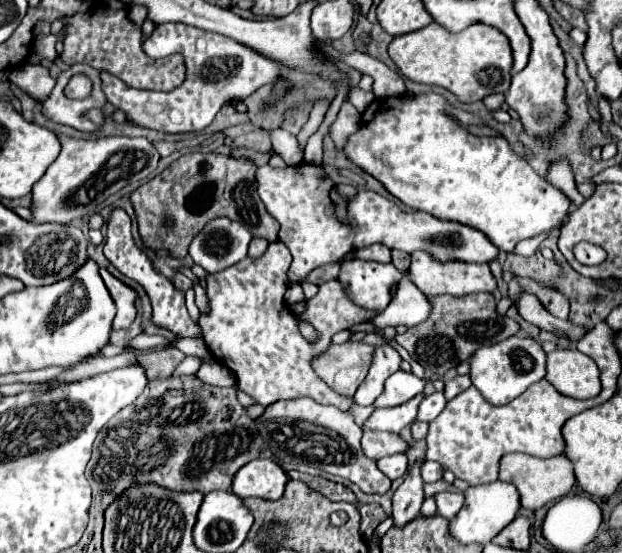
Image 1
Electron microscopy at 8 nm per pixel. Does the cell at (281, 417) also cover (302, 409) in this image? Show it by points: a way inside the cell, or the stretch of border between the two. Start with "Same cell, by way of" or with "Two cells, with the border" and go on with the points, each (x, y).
Same cell, by way of (292, 413)

